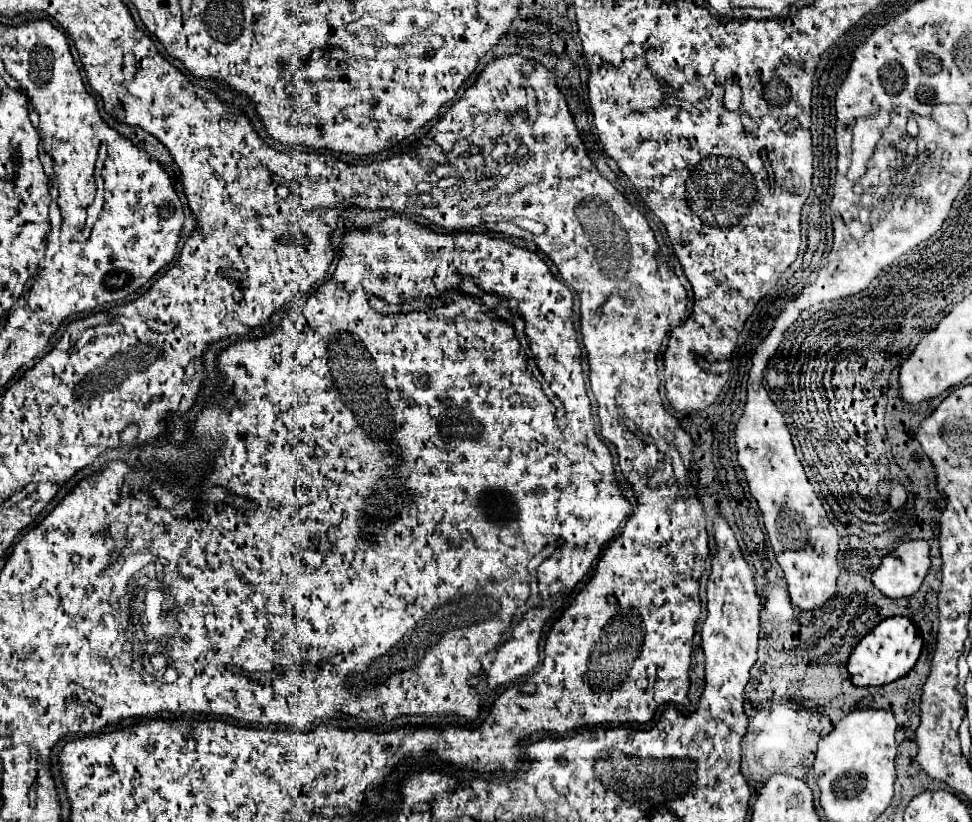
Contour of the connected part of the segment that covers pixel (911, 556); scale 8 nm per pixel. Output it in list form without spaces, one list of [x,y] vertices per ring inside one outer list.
[[[910,540],[890,552],[880,568],[872,574],[874,586],[888,598],[912,596],[930,570],[930,544],[926,540]]]

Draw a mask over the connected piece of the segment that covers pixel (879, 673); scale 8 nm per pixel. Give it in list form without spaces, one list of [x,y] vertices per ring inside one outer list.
[[[892,616],[882,620],[872,632],[868,632],[854,648],[848,660],[850,680],[856,686],[882,686],[906,676],[922,652],[922,636],[918,626],[908,616]]]

